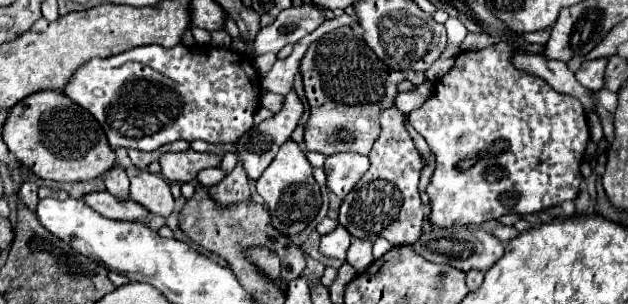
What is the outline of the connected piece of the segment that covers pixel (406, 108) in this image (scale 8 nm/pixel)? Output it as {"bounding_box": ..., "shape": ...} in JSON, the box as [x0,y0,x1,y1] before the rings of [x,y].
{"bounding_box":[395,82,433,116],"shape":[[[425,82],[421,86],[417,86],[413,92],[399,92],[397,98],[395,98],[395,108],[407,116],[411,110],[423,106],[423,102],[431,96],[431,92],[433,92],[431,82]]]}

